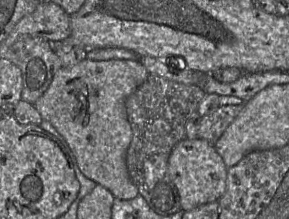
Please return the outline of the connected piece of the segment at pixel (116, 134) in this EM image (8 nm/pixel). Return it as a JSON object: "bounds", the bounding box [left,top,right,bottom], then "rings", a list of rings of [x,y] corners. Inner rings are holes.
{"bounds":[34,59,149,199],"rings":[[[84,59],[78,64],[60,68],[44,94],[34,103],[42,116],[62,135],[69,146],[81,172],[89,179],[106,187],[115,198],[133,199],[139,190],[127,169],[127,150],[132,140],[125,101],[147,79],[149,72],[139,60],[110,59],[96,61]]]}

